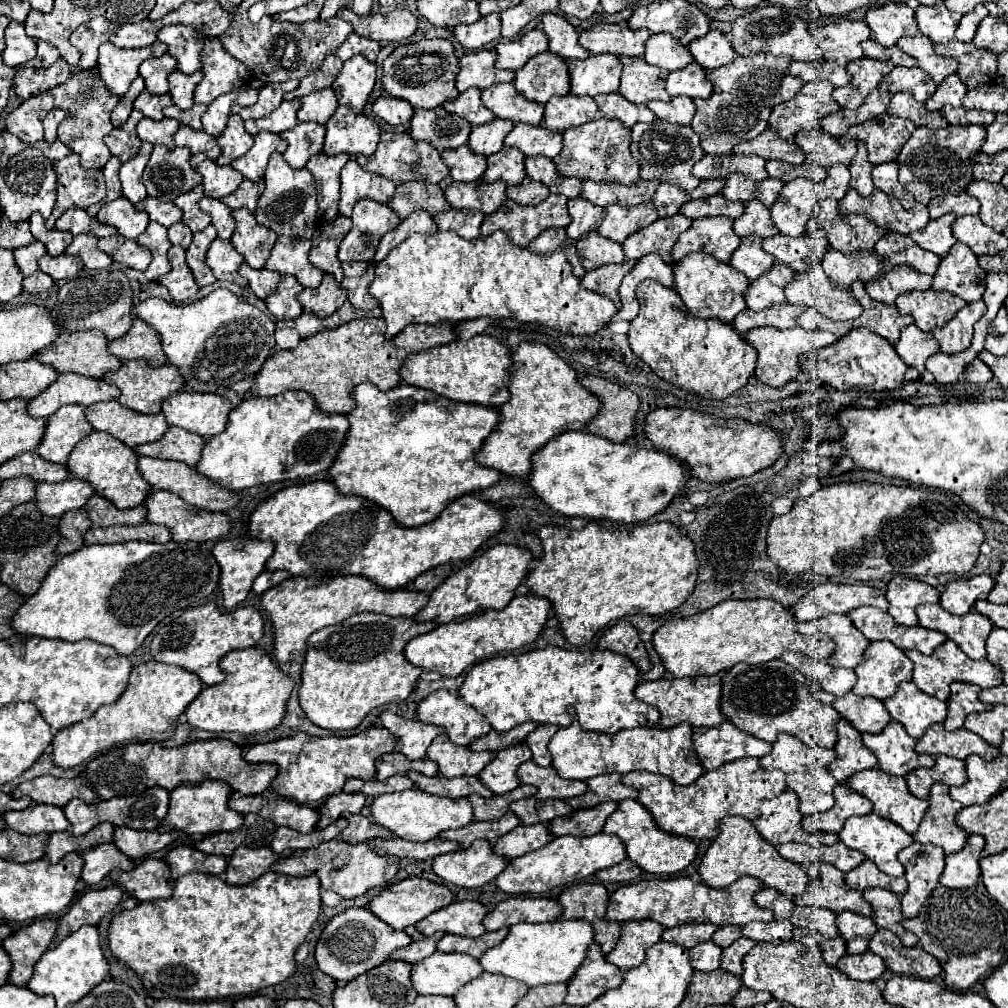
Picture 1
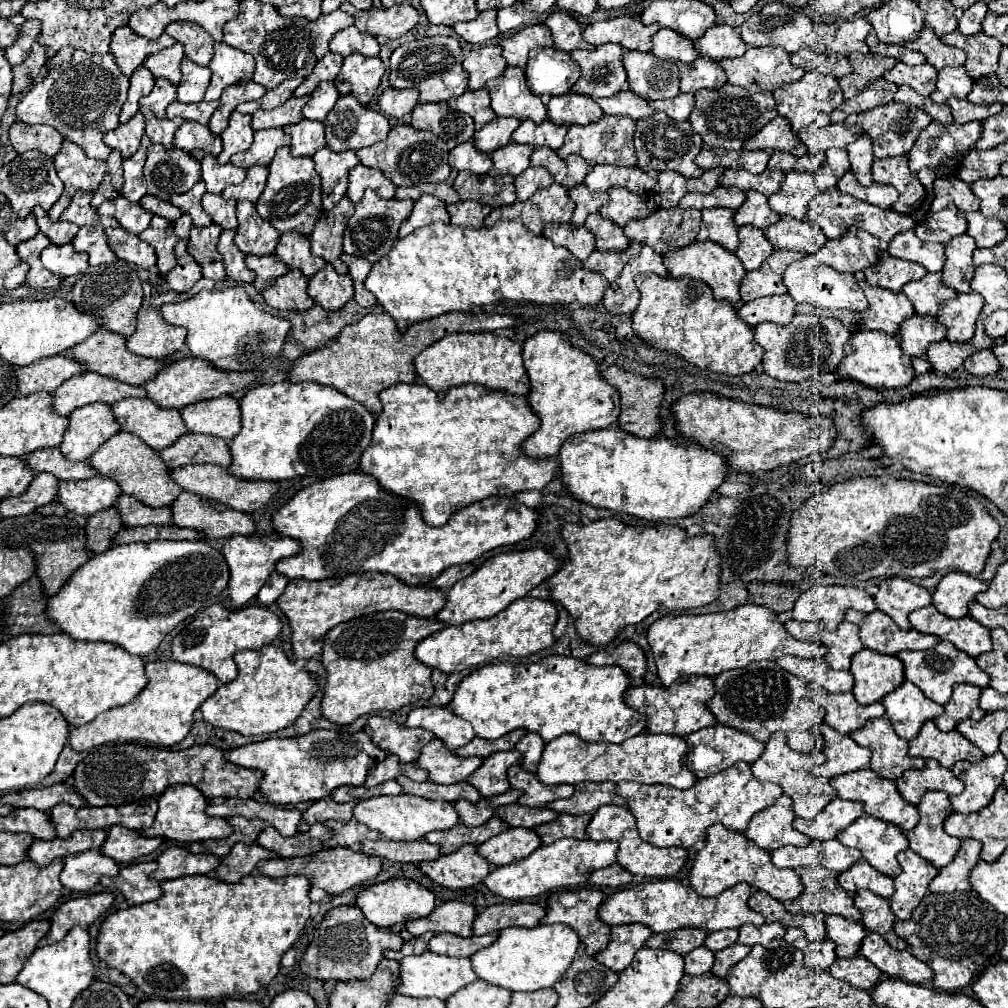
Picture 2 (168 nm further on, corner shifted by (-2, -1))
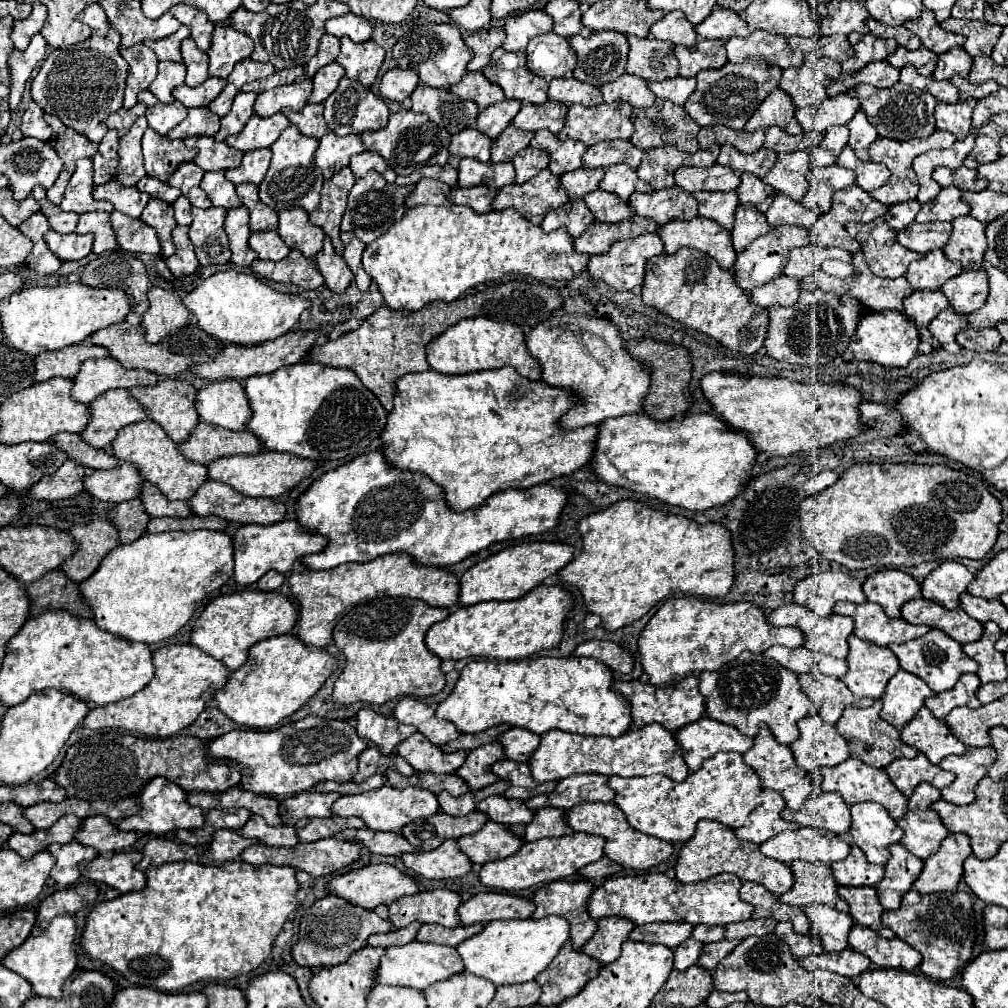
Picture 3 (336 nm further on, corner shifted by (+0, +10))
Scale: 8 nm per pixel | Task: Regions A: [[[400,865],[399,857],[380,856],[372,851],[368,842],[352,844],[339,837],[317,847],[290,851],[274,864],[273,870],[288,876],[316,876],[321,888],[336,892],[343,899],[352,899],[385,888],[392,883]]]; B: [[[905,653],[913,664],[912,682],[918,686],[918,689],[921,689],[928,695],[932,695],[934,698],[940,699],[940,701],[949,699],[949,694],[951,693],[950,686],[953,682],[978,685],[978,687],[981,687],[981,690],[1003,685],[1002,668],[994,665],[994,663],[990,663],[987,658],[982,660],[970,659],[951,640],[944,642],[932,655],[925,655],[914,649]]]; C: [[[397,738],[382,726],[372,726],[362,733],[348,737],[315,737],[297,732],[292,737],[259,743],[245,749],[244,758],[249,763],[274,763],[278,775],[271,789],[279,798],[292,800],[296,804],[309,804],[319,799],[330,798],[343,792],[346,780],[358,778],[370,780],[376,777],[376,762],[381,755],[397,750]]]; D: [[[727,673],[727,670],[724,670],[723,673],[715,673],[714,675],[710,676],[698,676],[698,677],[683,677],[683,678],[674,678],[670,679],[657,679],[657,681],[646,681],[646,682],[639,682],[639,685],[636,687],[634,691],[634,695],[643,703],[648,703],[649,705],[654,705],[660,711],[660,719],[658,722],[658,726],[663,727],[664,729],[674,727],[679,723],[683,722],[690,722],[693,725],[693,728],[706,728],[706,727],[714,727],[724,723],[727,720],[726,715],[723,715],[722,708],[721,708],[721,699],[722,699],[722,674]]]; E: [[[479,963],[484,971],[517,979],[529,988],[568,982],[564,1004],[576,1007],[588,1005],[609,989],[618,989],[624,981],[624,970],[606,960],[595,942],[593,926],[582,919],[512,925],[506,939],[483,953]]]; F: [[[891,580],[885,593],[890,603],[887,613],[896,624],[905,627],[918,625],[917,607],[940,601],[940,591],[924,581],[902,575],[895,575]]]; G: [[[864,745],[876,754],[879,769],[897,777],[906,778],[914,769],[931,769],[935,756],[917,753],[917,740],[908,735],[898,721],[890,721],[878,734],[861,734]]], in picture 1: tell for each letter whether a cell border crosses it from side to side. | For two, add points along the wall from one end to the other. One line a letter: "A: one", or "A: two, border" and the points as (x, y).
A: one
B: one
C: one
D: one
E: two, border (594, 942), (587, 948), (585, 957), (569, 979), (569, 982)
F: one
G: one

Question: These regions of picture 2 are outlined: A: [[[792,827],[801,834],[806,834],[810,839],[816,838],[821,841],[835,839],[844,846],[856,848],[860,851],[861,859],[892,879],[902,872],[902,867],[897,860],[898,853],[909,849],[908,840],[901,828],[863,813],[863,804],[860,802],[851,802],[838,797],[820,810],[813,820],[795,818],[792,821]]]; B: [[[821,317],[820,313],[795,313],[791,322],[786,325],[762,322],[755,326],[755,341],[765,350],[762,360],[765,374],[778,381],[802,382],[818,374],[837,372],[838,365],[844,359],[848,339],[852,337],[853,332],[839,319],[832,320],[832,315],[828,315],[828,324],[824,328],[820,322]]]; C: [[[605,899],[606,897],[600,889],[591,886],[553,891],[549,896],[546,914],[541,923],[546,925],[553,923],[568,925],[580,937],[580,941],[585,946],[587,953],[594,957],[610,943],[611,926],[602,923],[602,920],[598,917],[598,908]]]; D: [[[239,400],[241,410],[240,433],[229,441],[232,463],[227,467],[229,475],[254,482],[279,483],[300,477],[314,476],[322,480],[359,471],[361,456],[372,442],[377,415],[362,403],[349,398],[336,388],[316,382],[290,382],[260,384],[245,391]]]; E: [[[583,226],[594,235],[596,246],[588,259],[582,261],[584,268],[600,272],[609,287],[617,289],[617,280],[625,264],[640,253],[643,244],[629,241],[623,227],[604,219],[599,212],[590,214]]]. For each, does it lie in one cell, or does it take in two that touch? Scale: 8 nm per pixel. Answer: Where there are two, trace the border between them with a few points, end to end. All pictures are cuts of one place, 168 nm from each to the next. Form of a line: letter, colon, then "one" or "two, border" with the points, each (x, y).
A: two, border (863, 813), (848, 826), (835, 839)
B: one
C: one
D: one
E: two, border (629, 241), (623, 250), (596, 250)

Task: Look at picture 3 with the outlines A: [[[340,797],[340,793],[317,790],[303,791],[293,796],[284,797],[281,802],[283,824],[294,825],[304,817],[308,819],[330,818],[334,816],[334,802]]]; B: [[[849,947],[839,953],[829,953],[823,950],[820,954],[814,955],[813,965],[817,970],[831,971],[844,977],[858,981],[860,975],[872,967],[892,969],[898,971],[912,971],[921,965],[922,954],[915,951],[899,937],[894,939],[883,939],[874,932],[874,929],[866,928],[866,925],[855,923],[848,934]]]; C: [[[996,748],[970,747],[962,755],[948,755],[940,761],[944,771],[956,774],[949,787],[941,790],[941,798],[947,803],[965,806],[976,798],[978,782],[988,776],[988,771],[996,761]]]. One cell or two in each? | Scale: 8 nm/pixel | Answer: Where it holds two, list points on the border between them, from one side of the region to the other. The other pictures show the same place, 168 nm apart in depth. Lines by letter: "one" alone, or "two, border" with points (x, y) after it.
A: one
B: two, border (849, 947), (865, 954), (874, 966)
C: one

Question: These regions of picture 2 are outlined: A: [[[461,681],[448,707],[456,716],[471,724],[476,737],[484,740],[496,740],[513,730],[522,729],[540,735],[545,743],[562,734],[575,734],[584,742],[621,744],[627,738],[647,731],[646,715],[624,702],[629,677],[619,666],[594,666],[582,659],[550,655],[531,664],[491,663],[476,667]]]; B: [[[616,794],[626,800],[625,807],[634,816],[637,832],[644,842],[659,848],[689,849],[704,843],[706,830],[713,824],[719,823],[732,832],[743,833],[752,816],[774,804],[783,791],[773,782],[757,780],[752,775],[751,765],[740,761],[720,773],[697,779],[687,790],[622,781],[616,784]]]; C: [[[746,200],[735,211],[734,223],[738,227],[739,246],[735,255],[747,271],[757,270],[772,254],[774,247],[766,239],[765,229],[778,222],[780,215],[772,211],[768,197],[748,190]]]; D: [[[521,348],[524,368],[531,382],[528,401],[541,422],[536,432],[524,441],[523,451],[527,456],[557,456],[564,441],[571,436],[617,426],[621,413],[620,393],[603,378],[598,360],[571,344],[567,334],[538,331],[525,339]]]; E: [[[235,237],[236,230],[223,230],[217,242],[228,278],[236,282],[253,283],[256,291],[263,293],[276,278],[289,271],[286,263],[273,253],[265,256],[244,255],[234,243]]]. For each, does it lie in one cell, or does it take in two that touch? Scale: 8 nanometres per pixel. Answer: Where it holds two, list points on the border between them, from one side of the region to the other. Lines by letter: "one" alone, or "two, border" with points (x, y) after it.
A: one
B: one
C: two, border (738, 227), (748, 224), (764, 230)
D: one
E: two, border (245, 255), (244, 263), (255, 276), (253, 283)

